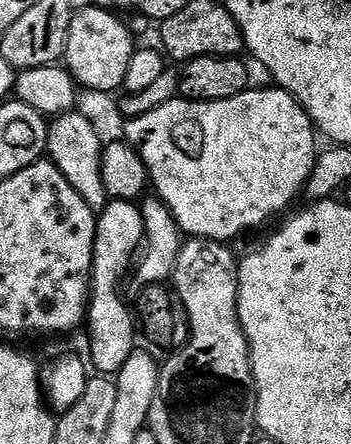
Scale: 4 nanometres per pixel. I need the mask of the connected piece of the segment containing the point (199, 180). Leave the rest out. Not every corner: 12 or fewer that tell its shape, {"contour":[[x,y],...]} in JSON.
{"contour":[[291,93],[176,99],[125,140],[188,238],[259,229],[307,188]]}

